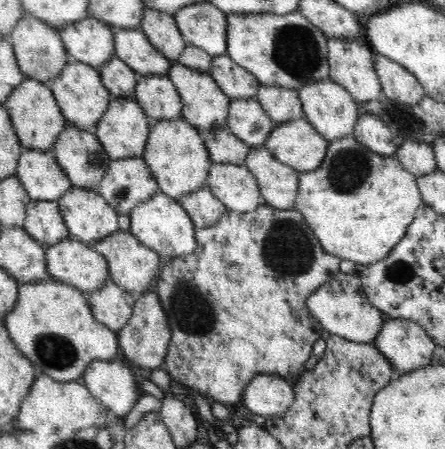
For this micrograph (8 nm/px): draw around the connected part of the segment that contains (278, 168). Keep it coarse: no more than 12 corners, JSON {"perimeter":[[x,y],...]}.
{"perimeter":[[265,145],[250,148],[245,166],[267,205],[294,209],[299,171]]}

